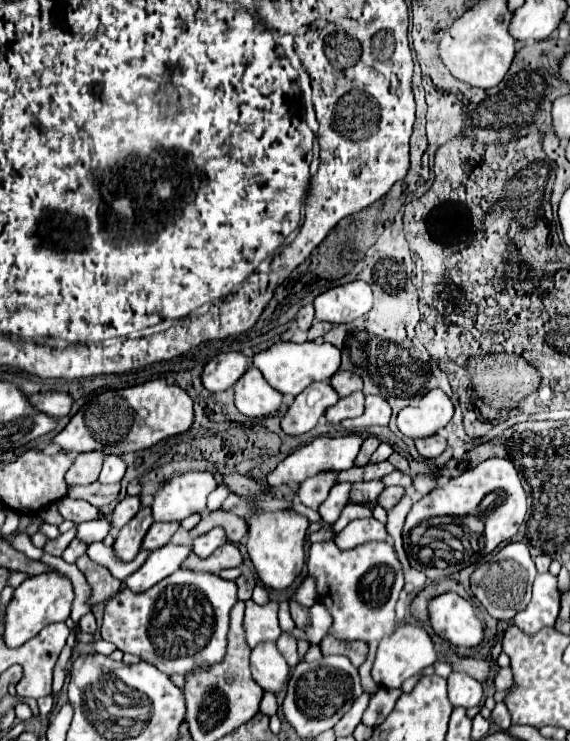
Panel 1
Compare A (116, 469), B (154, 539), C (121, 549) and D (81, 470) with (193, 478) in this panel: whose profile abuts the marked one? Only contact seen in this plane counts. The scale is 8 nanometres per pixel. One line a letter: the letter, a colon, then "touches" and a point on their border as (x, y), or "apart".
A: apart
B: touches (166, 521)
C: touches (151, 514)
D: apart

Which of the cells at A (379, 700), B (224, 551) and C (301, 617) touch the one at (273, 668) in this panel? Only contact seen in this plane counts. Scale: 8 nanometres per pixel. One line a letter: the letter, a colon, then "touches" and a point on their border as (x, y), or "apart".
A: apart
B: apart
C: apart

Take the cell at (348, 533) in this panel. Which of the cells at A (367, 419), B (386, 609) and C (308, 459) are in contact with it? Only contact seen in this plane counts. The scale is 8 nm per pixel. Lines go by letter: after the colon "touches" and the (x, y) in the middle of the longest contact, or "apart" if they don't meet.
A: apart
B: touches (358, 545)
C: apart

